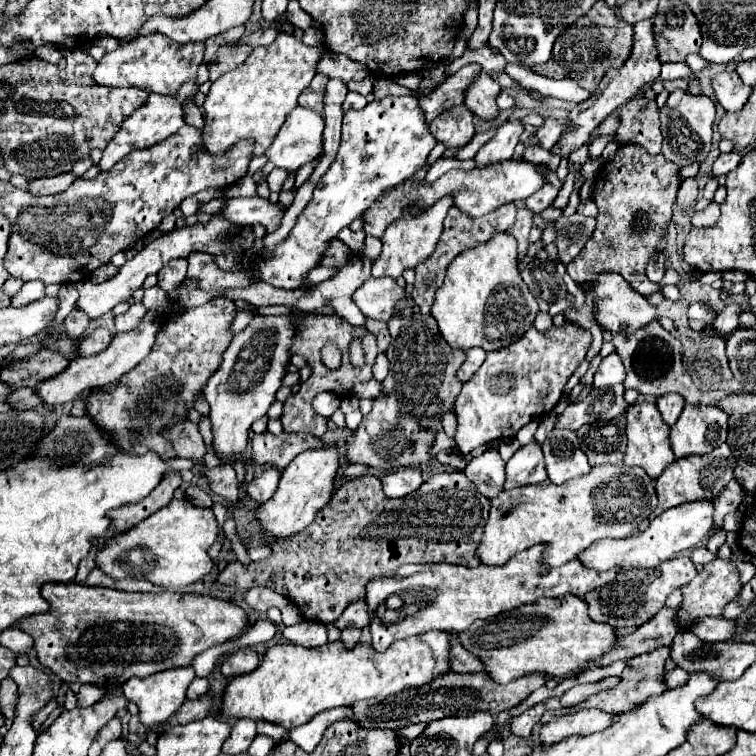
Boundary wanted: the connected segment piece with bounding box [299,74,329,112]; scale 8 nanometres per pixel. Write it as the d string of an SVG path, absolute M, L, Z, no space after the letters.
M317 74L313 78L313 82L309 84L309 88L305 88L299 96L299 104L303 108L311 108L311 110L319 110L323 112L323 92L325 92L325 84L327 84L327 76Z

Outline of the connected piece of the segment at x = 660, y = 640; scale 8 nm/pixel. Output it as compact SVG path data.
M661 608L661 612L653 620L643 624L639 630L635 630L633 634L619 636L619 644L615 644L615 648L611 648L611 652L607 652L603 660L595 660L591 668L603 668L615 660L629 660L643 652L651 652L661 646L669 646L675 634L677 634L675 610Z

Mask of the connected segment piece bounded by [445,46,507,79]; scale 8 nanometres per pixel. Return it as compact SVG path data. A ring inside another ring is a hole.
M484 46L478 50L466 49L464 55L455 59L445 70L445 79L456 73L460 68L470 63L478 63L488 74L496 70L505 70L507 61L501 54L492 53L489 46Z

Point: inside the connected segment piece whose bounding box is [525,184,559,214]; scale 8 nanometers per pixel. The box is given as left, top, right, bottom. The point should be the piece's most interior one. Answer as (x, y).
(544, 198)

